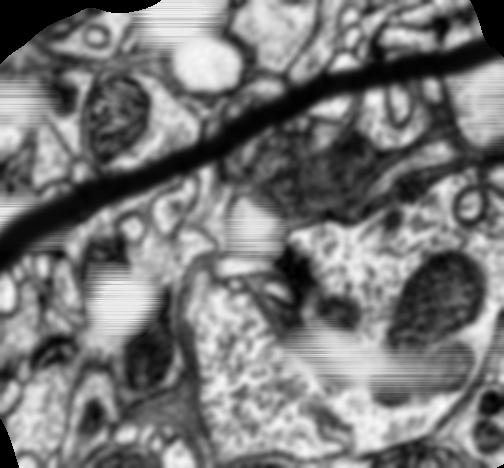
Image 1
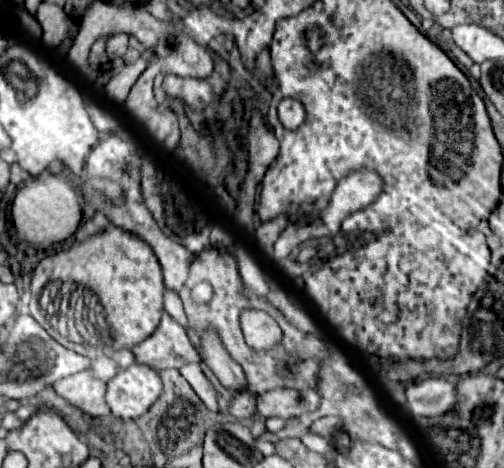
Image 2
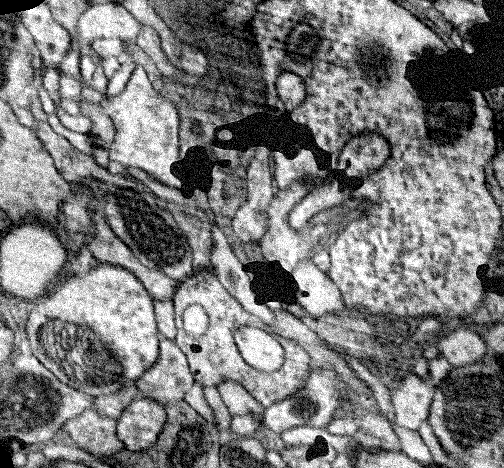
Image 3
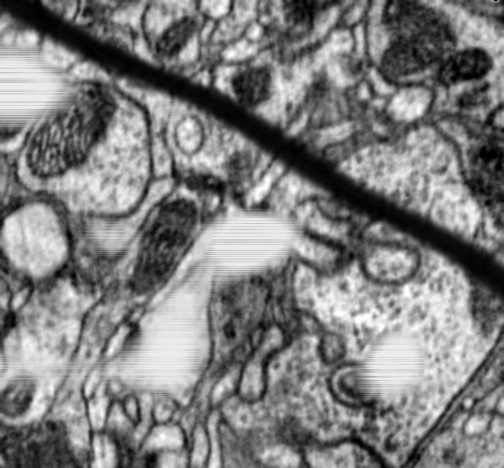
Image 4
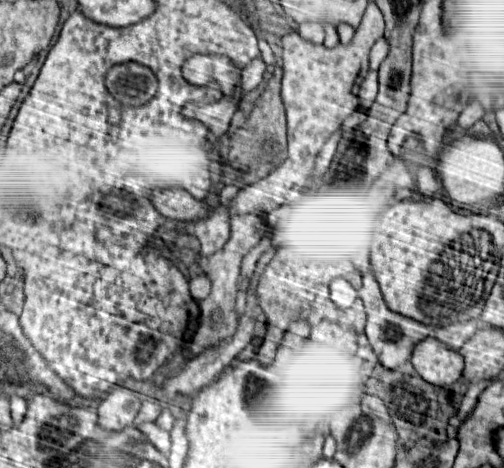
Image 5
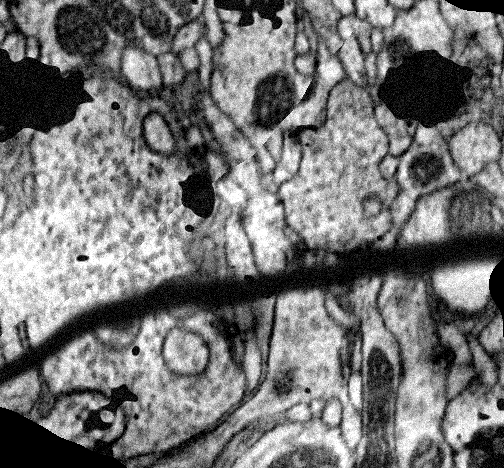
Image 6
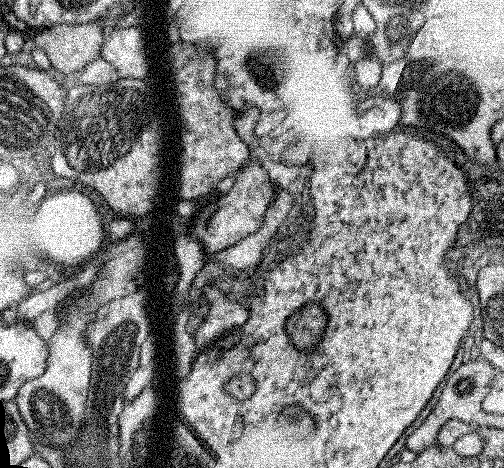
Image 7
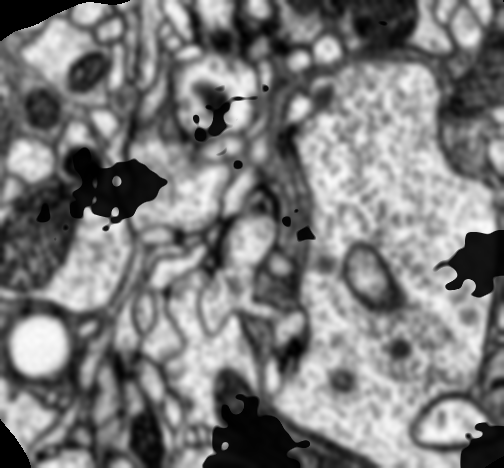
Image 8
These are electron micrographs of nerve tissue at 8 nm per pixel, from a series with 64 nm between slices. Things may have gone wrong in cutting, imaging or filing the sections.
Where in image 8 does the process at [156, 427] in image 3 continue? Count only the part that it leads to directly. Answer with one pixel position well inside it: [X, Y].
[27, 158]

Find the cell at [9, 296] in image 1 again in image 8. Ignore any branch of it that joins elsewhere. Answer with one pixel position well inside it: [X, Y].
[110, 31]

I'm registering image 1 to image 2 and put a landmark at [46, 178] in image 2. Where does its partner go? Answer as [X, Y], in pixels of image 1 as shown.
[231, 49]

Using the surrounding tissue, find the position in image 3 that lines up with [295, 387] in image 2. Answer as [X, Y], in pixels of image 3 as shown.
[301, 399]

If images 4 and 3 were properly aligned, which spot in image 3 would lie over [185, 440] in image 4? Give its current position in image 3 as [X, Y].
[129, 37]

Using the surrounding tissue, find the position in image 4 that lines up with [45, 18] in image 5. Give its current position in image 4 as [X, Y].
[424, 463]

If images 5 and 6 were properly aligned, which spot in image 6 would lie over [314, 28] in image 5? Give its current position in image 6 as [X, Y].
[293, 420]

